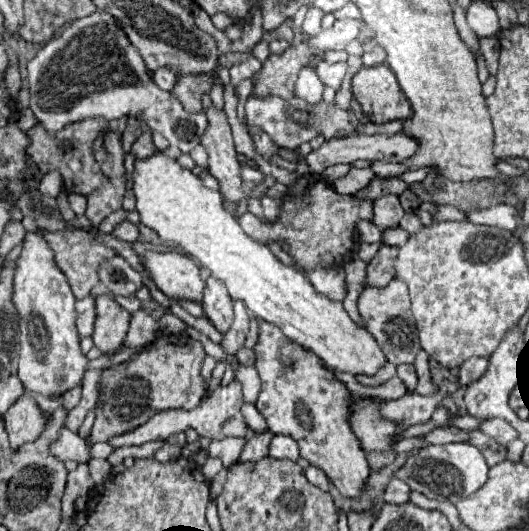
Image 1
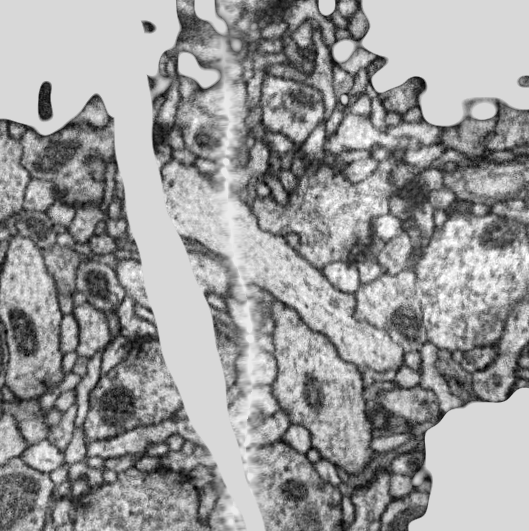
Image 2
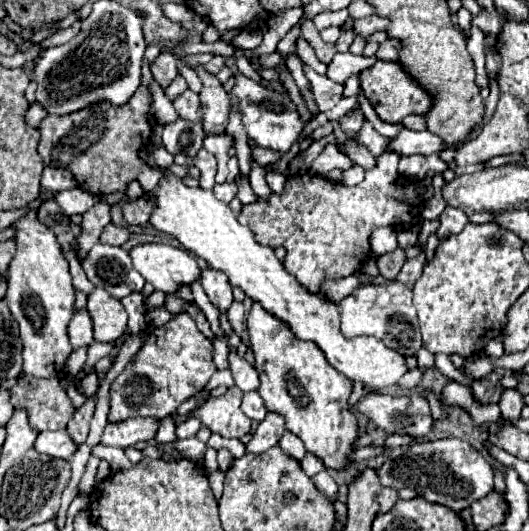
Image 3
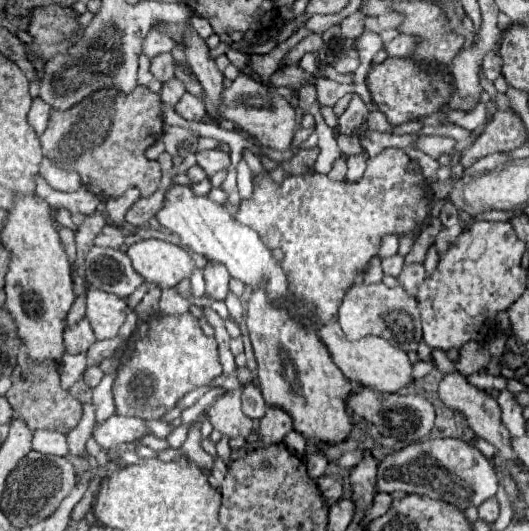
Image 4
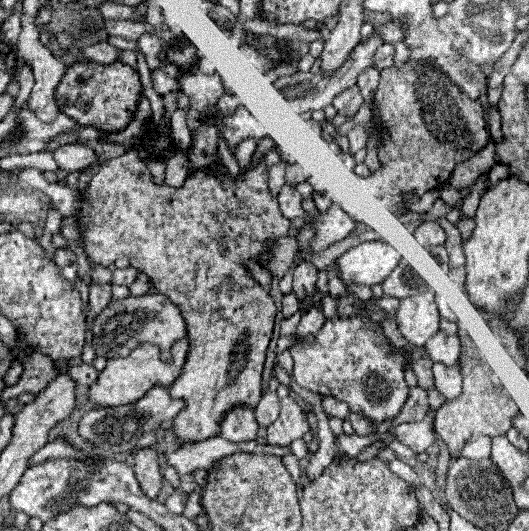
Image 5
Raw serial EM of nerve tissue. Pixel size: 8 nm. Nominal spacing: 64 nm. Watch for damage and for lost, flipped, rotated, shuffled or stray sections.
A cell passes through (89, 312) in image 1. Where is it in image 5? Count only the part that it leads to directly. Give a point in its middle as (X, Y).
(444, 349)

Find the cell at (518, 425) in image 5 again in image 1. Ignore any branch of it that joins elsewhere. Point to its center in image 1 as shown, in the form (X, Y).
(3, 393)

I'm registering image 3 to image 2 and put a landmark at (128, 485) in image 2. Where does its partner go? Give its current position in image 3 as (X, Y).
(143, 474)

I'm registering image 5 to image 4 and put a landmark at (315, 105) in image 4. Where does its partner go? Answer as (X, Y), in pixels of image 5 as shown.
(203, 114)

